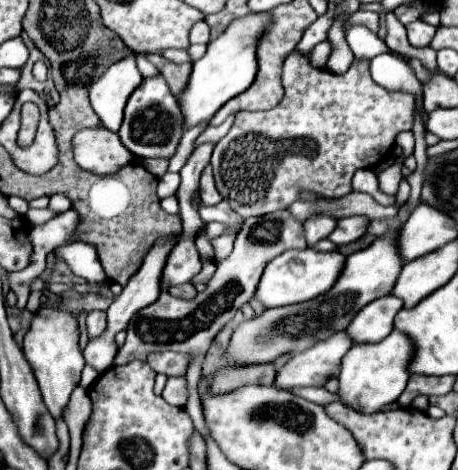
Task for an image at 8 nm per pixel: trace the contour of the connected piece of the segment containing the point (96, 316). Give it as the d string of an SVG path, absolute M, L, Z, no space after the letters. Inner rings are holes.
M93 310L87 314L87 330L89 330L89 338L95 338L99 336L107 326L107 318L105 318L105 312L101 310Z

